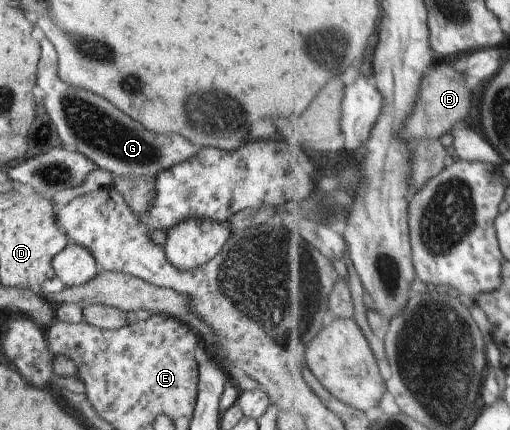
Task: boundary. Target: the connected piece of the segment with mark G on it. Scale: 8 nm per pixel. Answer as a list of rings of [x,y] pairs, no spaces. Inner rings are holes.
[[[46,37],[39,40],[39,59],[35,74],[35,84],[42,89],[44,110],[54,124],[61,144],[67,149],[80,152],[96,167],[100,167],[112,176],[146,176],[155,177],[159,172],[172,168],[176,164],[190,160],[197,152],[186,138],[179,134],[160,134],[150,132],[114,108],[108,100],[102,100],[86,90],[68,86],[57,75],[57,56],[54,47]]]

